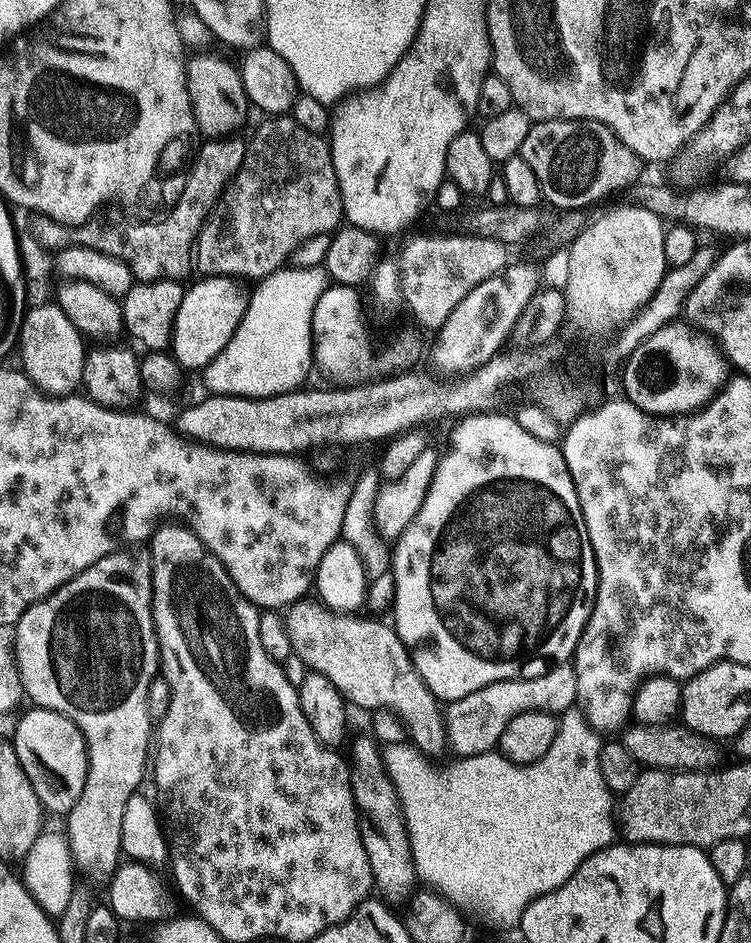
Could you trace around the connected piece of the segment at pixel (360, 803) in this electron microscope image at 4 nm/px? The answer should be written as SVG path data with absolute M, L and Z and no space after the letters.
M358 741L350 755L352 793L356 810L360 814L362 846L366 846L366 858L370 858L370 874L379 899L389 906L404 906L418 891L414 854L410 850L410 838L404 824L404 811L400 809L400 799L383 768L381 749L374 748L375 743L370 742Z

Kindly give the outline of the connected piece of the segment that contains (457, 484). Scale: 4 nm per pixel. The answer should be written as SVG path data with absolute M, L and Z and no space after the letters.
M480 414L465 415L460 418L465 420L457 422L448 440L448 449L437 459L434 478L426 490L426 498L418 514L414 514L412 521L402 530L390 552L390 570L394 574L396 587L396 599L390 609L391 619L422 682L440 702L466 698L466 694L474 694L474 690L482 690L482 686L490 686L494 682L541 676L558 664L569 663L576 655L580 635L596 603L596 559L563 451L556 444L538 442L538 438L526 434L526 430L518 426L515 415L476 415Z

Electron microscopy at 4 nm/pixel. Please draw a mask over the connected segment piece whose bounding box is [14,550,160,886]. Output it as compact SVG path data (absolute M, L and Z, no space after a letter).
M113 550L106 558L98 558L94 566L82 570L70 582L66 582L62 587L54 589L45 600L30 605L22 614L22 618L14 626L16 632L16 644L14 643L14 659L16 669L20 673L20 685L23 695L28 695L32 699L31 703L37 708L49 708L74 722L78 730L84 735L84 744L88 748L88 777L86 786L82 786L82 794L78 802L66 814L68 820L68 839L69 850L72 852L72 860L75 864L75 871L85 876L88 880L100 886L107 885L115 874L118 865L122 860L120 843L122 842L122 813L126 810L126 802L130 802L132 796L141 791L140 783L144 780L144 772L150 768L150 745L154 740L154 721L147 713L147 690L153 679L160 672L160 643L156 641L156 627L152 621L152 561L144 558L135 564L126 553L120 550Z

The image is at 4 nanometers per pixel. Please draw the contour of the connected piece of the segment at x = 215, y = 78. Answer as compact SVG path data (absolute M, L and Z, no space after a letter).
M196 54L196 56L187 61L188 65L188 93L190 94L190 102L194 110L194 118L196 119L197 133L204 135L204 138L232 138L237 135L236 132L248 120L248 112L250 113L250 105L248 95L246 94L246 86L240 77L240 69L234 63L230 64L223 60L220 56L204 56L208 54Z

